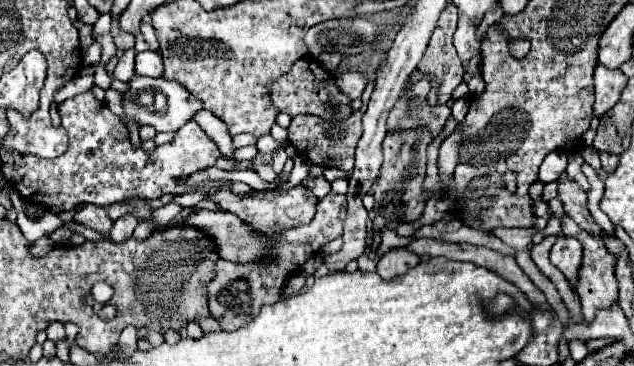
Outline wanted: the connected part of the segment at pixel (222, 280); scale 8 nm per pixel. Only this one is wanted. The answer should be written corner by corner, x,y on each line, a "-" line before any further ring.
330,192
317,205
316,216
310,224
284,230
280,240
270,238
273,256
266,262
258,264
232,264
220,260
216,264
216,280
208,284
210,296
210,314
220,322
220,326
228,332
248,324
248,320
256,318
264,304
274,304
280,300
280,290
284,286
289,272
298,269
312,254
316,254
324,244
342,236
342,224
346,218
346,196

